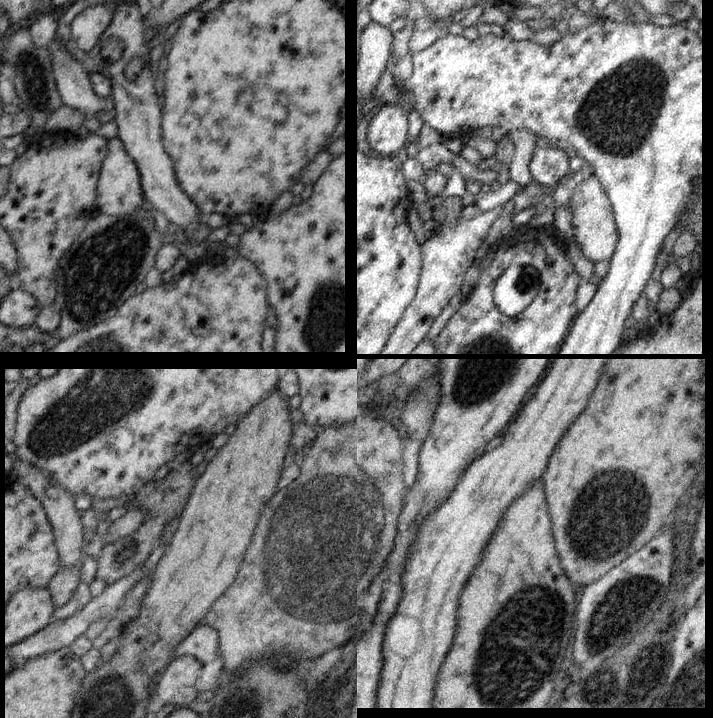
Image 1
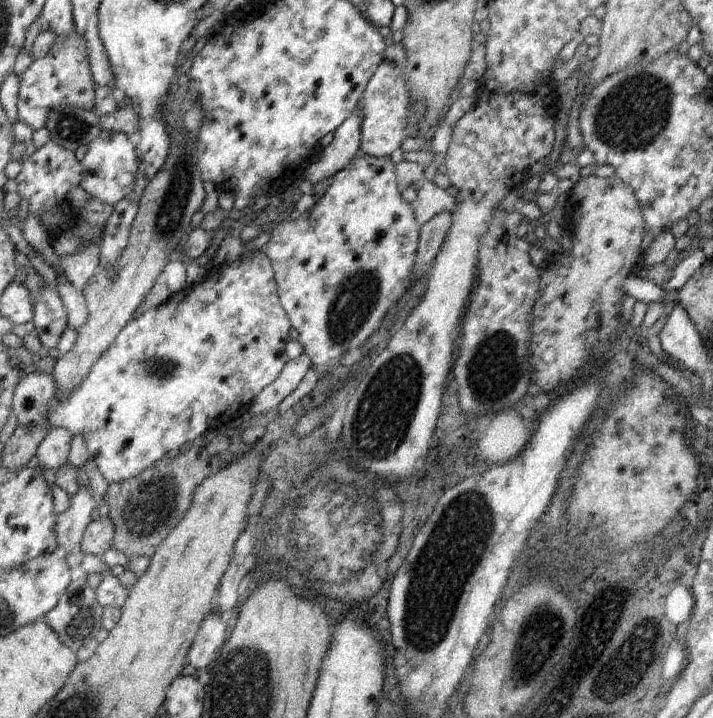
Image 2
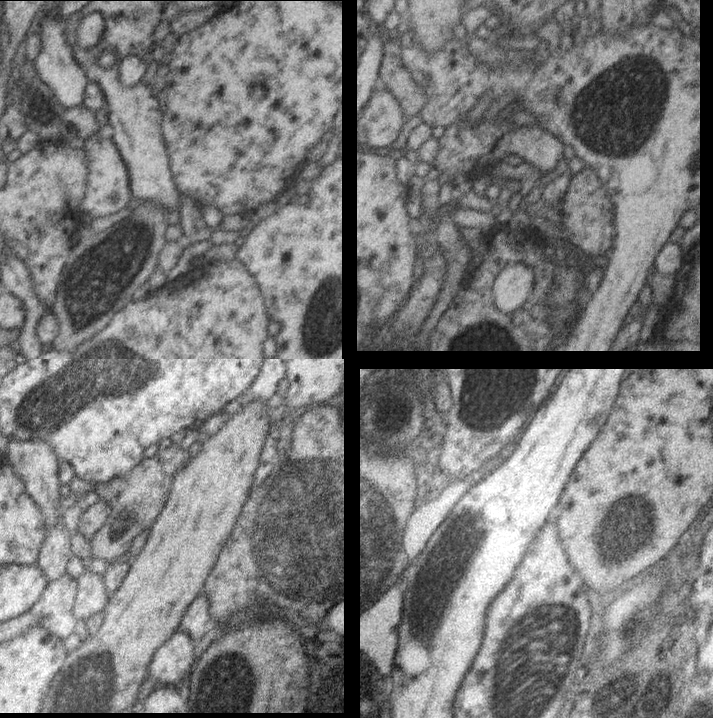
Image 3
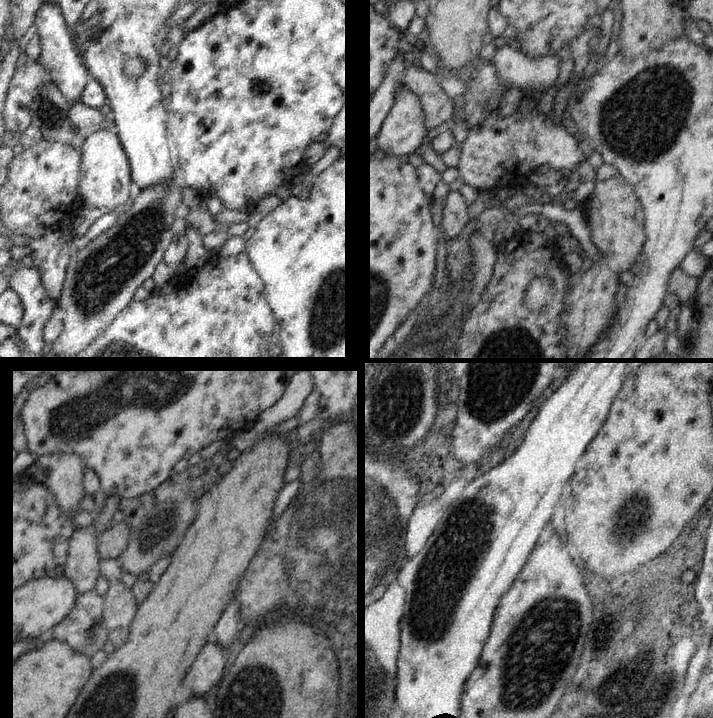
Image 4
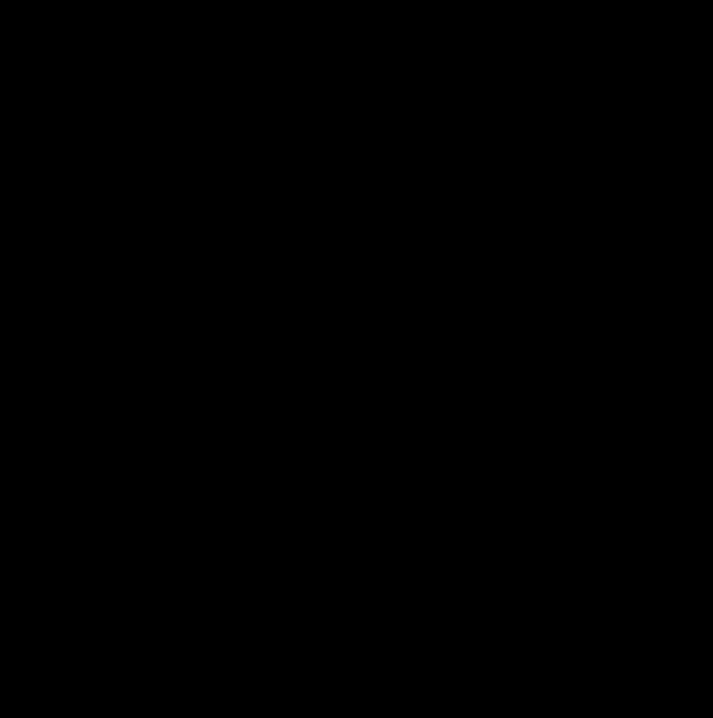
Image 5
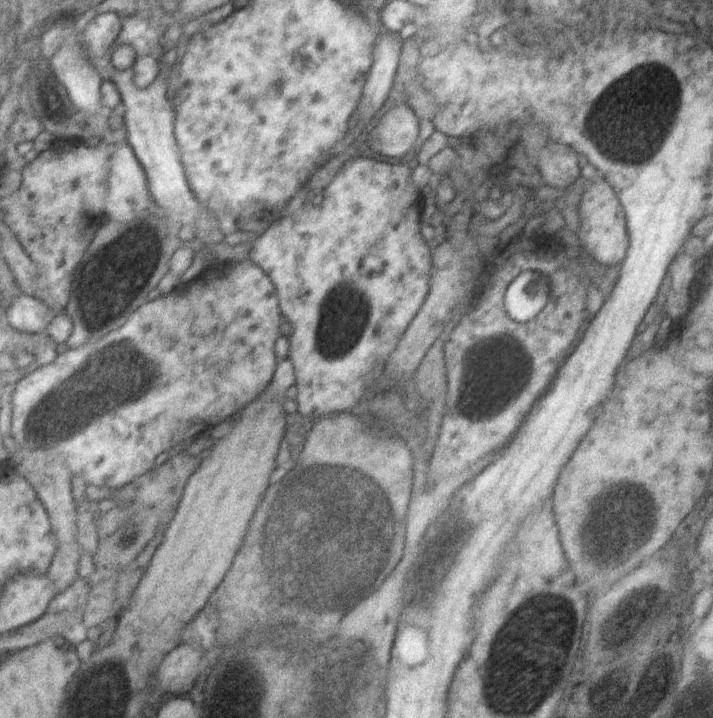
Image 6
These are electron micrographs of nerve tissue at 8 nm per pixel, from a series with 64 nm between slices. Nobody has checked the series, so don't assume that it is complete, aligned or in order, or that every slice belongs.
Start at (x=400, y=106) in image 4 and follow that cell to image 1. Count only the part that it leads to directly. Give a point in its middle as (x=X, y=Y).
(x=388, y=134)

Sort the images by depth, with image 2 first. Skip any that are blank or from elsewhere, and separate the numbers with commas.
2, 4, 3, 6, 1

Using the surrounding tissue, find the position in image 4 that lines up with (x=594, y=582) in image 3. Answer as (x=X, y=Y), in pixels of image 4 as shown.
(x=599, y=576)

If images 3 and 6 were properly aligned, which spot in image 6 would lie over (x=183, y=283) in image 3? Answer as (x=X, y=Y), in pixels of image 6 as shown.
(x=198, y=283)

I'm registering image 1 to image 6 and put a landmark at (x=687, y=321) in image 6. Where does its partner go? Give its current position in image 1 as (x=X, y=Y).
(x=676, y=315)

